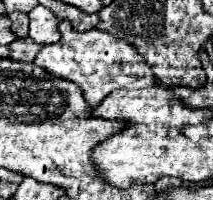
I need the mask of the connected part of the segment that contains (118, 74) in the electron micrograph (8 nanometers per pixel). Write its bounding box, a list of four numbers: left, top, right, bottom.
[34,21,158,109]

